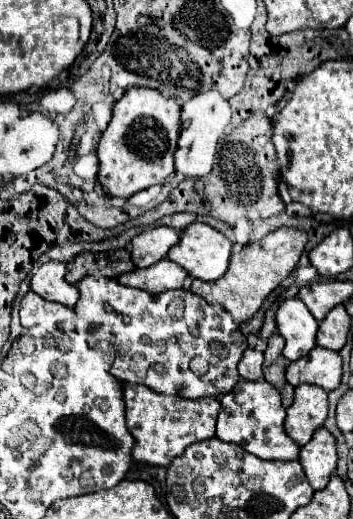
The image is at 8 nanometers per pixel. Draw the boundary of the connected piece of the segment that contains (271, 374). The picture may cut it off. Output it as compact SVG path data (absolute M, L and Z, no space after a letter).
M273 334L269 338L269 344L265 350L265 362L263 362L263 376L269 384L273 384L281 392L283 406L289 408L295 394L293 394L293 386L285 380L285 368L289 362L283 356L283 346L285 346L283 336Z

